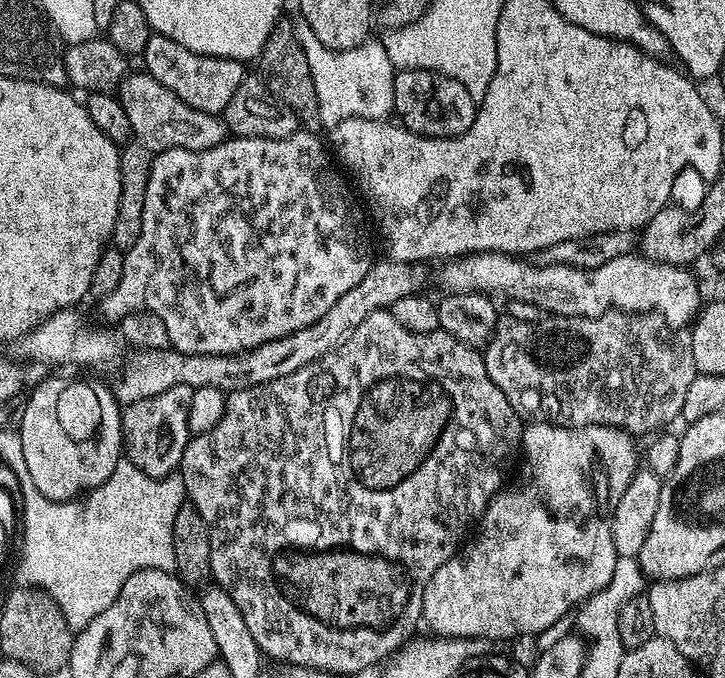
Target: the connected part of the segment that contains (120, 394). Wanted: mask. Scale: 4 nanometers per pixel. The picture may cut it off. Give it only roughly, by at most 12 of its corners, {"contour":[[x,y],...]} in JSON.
{"contour":[[377,259],[318,322],[234,354],[133,351],[117,404],[173,386],[227,394],[321,360],[415,296],[423,263]]}

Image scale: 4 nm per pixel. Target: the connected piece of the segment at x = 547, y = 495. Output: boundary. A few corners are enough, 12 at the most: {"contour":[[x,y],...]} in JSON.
{"contour":[[525,423],[424,588],[440,638],[536,636],[614,574],[637,441]]}

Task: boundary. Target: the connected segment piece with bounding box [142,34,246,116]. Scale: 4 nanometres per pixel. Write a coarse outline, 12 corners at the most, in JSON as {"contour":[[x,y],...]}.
{"contour":[[152,35],[143,71],[186,106],[220,116],[245,65]]}

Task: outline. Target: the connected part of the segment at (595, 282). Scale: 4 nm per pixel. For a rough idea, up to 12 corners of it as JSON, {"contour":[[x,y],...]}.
{"contour":[[502,252],[451,259],[445,293],[501,292],[552,316],[657,312],[695,321],[687,267],[641,254],[542,266]]}

